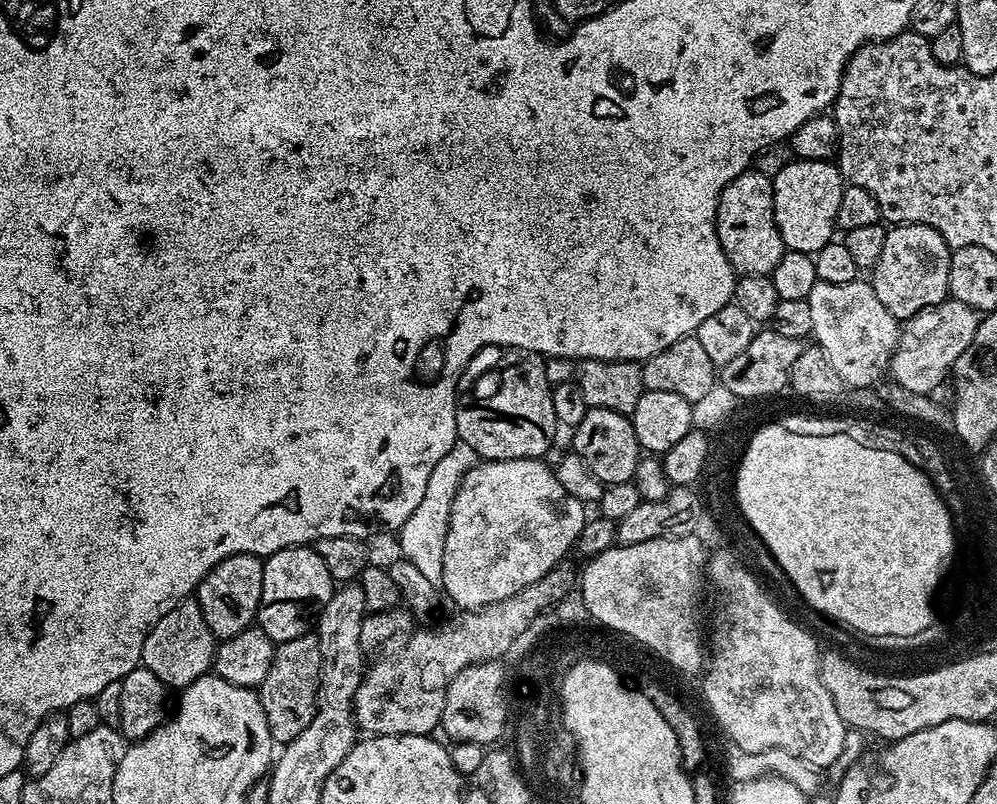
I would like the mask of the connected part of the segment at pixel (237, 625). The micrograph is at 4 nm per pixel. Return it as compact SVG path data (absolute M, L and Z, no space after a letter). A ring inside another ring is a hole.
M234 554L210 574L202 578L196 587L194 598L200 603L202 618L206 618L206 626L210 626L217 641L234 638L234 634L242 634L242 630L253 627L256 611L260 609L262 598L262 574L264 573L264 560L254 554Z

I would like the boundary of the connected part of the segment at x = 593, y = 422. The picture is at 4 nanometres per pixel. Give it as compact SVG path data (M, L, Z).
M588 408L571 434L573 434L571 451L579 454L588 471L601 485L626 483L635 477L642 449L629 417L605 408Z

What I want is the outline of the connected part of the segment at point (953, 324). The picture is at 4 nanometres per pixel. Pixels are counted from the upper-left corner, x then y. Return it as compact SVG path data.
M951 298L903 321L900 341L892 352L891 379L906 390L935 393L935 388L949 379L954 362L958 362L958 354L963 354L966 346L974 342L974 330L978 330L980 322L976 311Z

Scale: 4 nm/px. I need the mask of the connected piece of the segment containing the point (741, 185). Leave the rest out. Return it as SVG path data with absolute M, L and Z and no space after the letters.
M755 170L738 174L722 190L716 207L718 242L737 277L771 276L782 258L785 246L774 222L772 177Z

